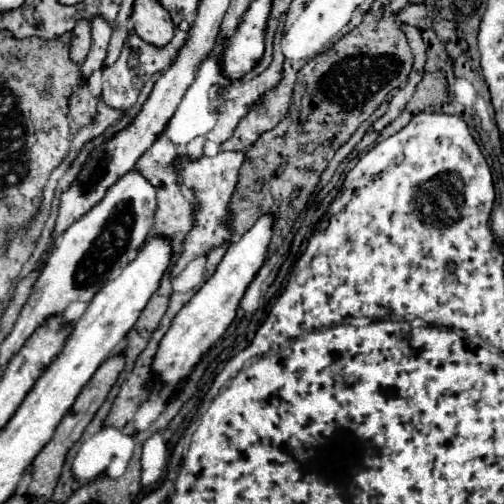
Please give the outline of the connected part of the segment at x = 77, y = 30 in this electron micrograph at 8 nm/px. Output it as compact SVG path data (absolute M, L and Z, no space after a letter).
M81 18L77 20L71 32L71 60L79 62L89 54L91 48L91 22Z

